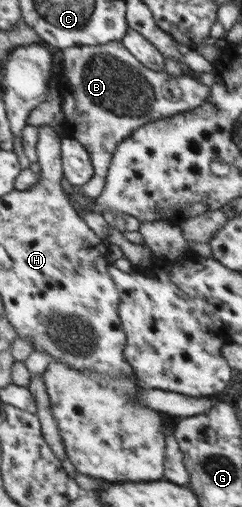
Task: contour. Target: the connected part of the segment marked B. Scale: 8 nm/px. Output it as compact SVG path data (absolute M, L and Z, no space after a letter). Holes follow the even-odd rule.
M121 40L94 46L73 46L62 50L61 73L65 77L62 110L66 123L73 129L71 138L83 146L90 155L94 167L93 177L79 192L90 198L101 195L111 165L113 152L123 139L149 122L168 118L177 113L198 108L207 100L211 89L191 76L173 76L165 70L158 72L145 67ZM163 83L177 83L177 101L163 94Z

